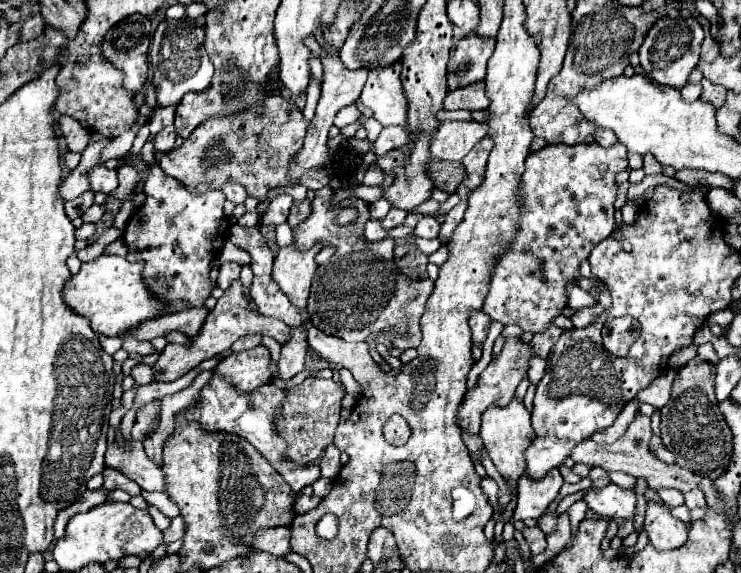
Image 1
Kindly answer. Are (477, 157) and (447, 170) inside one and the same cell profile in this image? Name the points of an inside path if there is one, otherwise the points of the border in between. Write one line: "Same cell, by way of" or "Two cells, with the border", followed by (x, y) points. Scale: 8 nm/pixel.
Two cells, with the border (456, 193), (458, 187), (462, 184), (462, 181), (465, 181), (465, 178), (467, 177), (466, 168), (464, 167), (464, 165), (462, 165), (462, 162)

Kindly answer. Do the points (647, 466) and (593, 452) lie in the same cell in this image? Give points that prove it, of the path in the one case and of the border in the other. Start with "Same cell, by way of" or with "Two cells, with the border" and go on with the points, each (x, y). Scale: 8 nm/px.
Same cell, by way of (620, 458)

